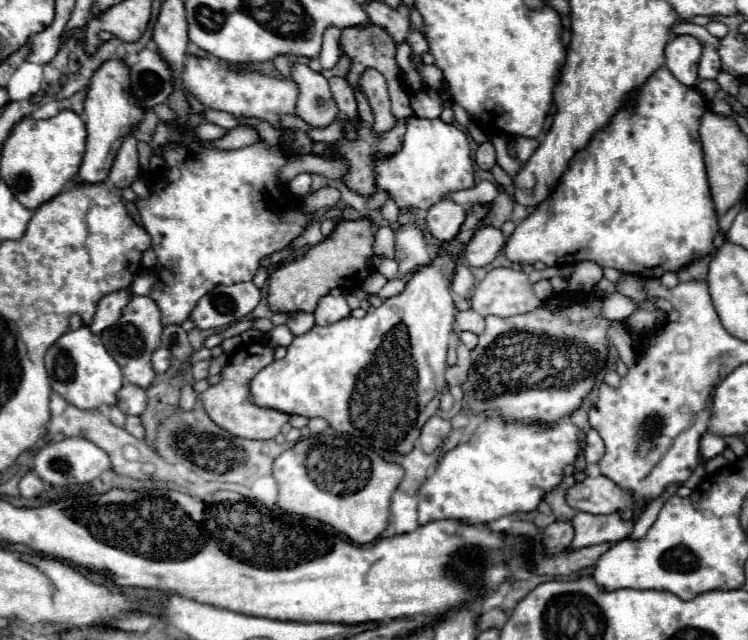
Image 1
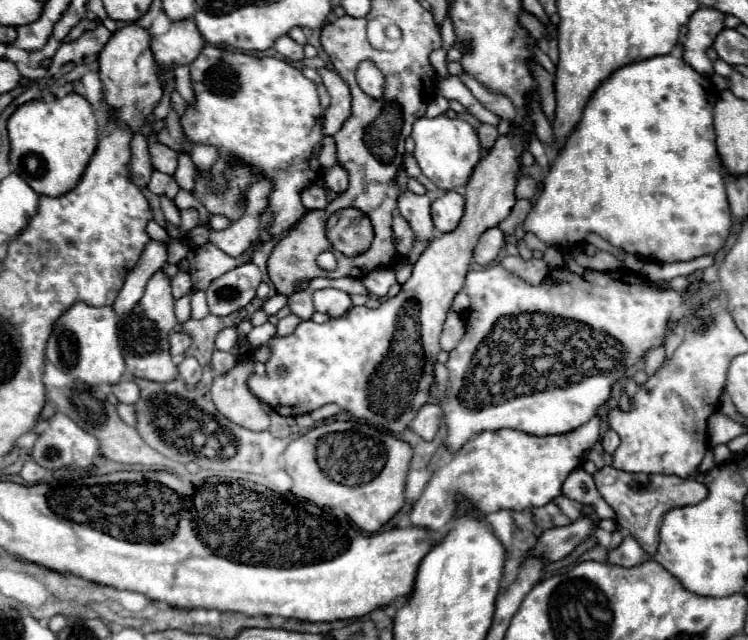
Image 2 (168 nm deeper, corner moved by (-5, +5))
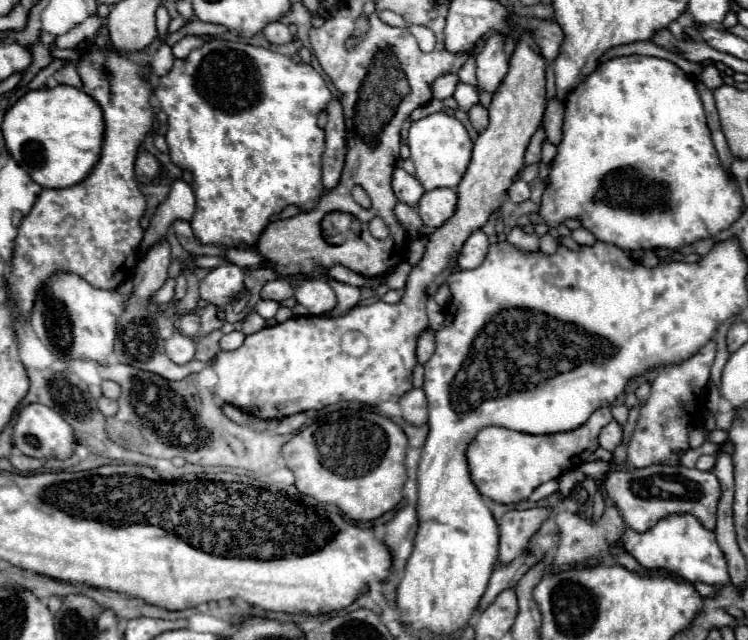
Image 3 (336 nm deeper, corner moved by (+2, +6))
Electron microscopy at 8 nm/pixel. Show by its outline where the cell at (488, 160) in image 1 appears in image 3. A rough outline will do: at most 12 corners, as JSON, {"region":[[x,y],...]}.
{"region":[[481,104],[469,110],[471,126],[477,134],[489,124],[487,110]]}

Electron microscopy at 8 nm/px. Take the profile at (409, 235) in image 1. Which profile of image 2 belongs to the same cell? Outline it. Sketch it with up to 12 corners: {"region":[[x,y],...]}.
{"region":[[408,189],[398,197],[398,211],[416,239],[436,235],[428,195]]}

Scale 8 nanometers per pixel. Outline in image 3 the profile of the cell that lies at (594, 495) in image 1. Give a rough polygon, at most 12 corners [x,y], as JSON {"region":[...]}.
{"region":[[611,470],[607,498],[635,532],[687,512],[715,528],[713,472]]}

